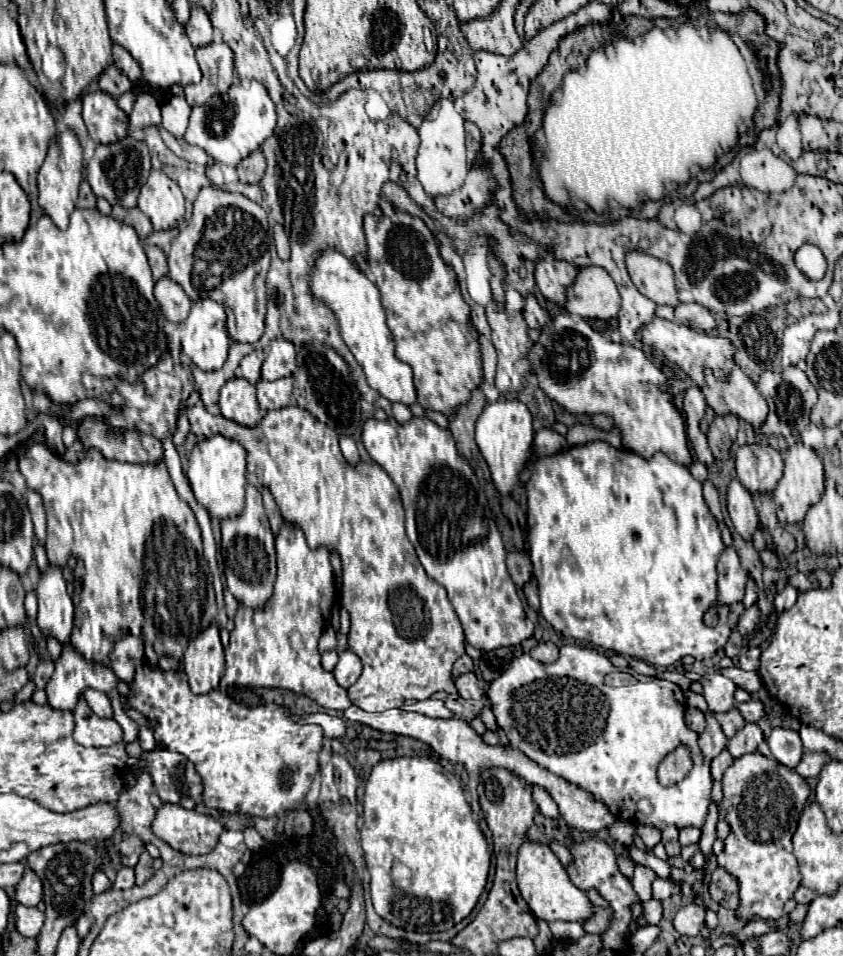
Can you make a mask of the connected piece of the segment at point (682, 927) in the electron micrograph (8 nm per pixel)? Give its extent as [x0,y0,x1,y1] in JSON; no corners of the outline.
[674,903,704,935]

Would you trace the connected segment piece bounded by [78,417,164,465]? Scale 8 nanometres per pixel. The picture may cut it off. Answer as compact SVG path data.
M84 417L78 427L78 437L86 449L96 447L106 459L138 465L154 465L164 461L164 449L156 437L138 431L114 433L102 419L96 417Z

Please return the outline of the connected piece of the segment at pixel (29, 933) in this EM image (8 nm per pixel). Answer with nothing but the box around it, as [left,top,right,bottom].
[14,905,44,937]

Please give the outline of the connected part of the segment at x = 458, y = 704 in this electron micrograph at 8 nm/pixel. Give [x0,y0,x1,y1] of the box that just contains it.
[444,693,482,721]

